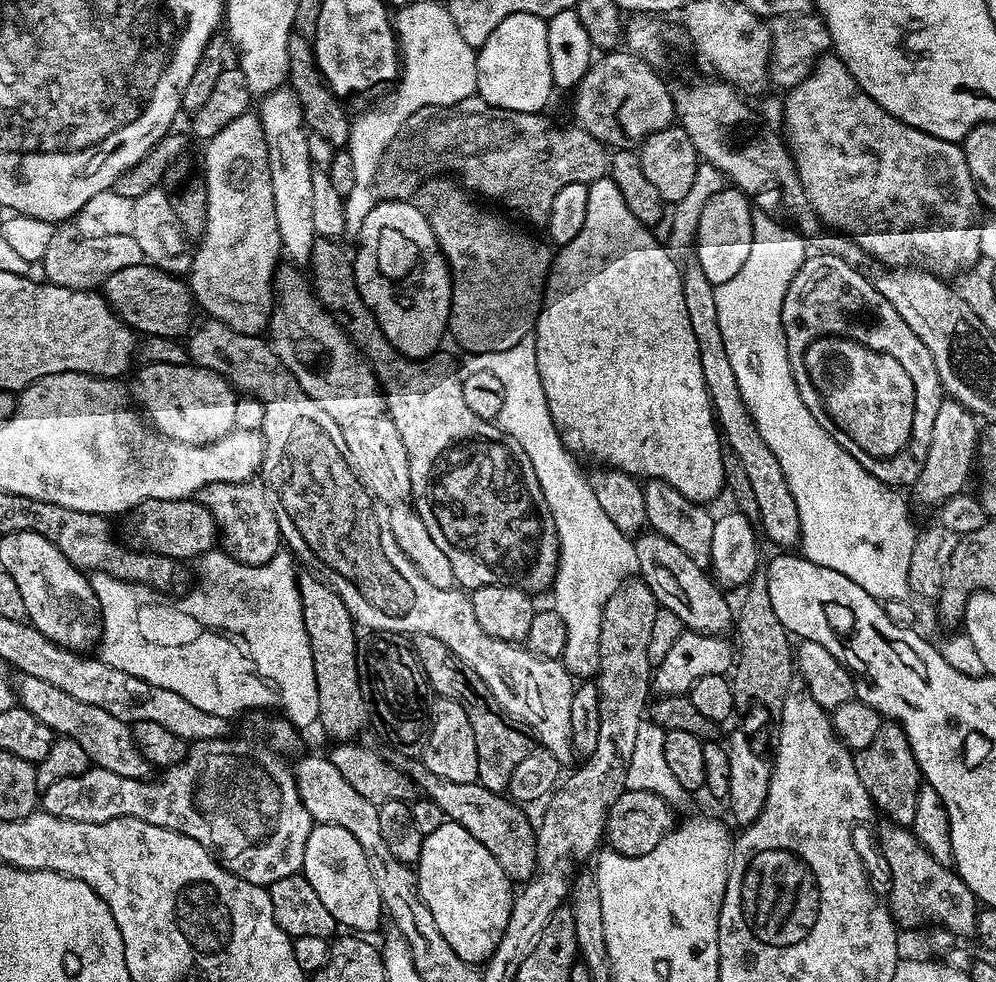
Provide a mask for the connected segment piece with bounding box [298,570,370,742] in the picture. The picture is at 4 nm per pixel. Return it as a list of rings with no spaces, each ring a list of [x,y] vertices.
[[[304,570],[299,573],[302,618],[310,638],[314,658],[314,678],[318,682],[319,727],[324,727],[332,742],[352,742],[364,727],[369,727],[368,706],[364,703],[360,675],[358,674],[358,625],[352,619],[346,602],[325,580]]]

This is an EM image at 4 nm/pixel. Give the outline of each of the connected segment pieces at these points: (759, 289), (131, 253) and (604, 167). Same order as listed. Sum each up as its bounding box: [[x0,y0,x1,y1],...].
[[715,210,918,602],[42,222,145,294],[375,94,610,225]]

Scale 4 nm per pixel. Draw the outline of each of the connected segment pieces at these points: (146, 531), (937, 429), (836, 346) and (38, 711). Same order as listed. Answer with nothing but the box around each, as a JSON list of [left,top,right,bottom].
[[127,499,218,562],[914,399,978,506],[800,332,918,462],[18,675,154,780]]

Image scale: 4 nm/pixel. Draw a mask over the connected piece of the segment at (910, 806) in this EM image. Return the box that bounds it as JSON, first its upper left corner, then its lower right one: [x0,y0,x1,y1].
[855,722,922,826]

